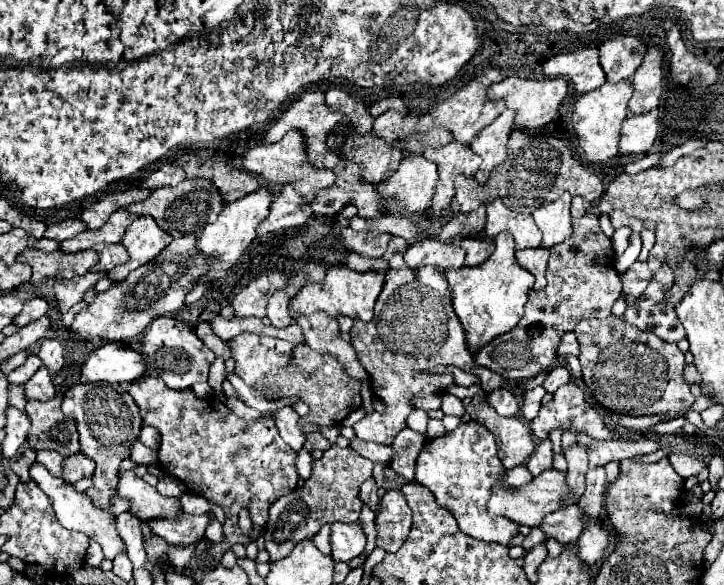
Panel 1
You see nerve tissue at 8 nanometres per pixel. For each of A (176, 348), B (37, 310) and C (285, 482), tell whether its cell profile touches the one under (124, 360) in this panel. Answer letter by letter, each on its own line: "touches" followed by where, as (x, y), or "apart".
A: touches (144, 361)
B: apart
C: touches (136, 380)

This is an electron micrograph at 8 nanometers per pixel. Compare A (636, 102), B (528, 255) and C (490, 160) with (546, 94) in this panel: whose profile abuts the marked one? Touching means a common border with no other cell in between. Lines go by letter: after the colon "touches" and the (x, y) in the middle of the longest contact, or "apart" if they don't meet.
A: apart
B: apart
C: touches (513, 117)

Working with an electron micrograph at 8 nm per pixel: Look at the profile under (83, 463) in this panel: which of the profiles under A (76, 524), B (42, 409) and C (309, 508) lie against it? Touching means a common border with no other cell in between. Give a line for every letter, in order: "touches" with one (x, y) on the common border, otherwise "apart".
A: touches (65, 481)
B: touches (72, 454)
C: apart

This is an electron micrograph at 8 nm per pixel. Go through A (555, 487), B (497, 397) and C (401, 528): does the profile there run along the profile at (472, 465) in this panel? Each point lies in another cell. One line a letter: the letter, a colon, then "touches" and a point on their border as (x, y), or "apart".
A: touches (496, 514)
B: apart
C: apart

